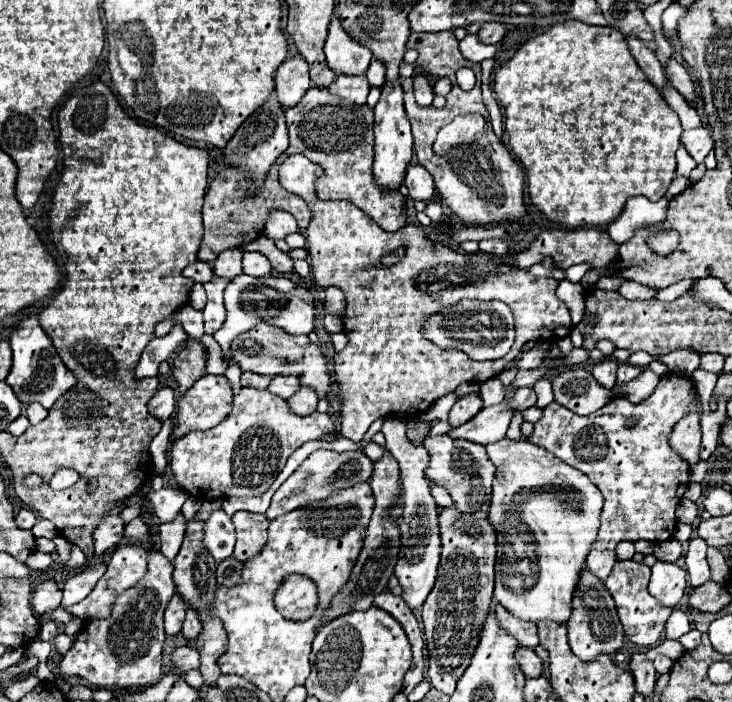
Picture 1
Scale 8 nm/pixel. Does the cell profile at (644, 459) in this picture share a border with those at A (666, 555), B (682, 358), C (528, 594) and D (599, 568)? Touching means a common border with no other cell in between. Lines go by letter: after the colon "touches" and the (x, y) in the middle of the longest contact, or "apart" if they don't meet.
A: touches (664, 540)
B: touches (679, 374)
C: touches (583, 474)
D: touches (603, 549)

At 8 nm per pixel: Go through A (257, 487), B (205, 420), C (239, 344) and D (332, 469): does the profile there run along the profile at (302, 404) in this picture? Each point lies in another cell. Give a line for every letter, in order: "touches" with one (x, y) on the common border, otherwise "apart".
A: touches (298, 414)
B: apart
C: touches (312, 388)
D: apart

